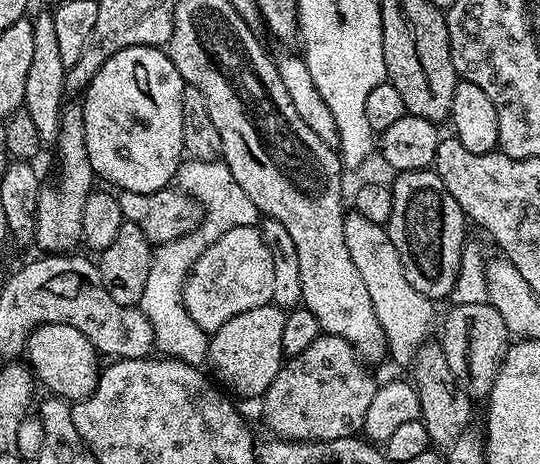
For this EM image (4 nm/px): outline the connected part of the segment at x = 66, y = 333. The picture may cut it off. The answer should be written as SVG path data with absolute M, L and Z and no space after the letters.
M62 323L39 325L28 337L27 353L26 361L35 380L39 384L41 381L48 388L49 394L62 397L69 403L75 403L86 399L96 390L102 372L102 361L90 339L86 339L86 335L78 331L78 327Z

